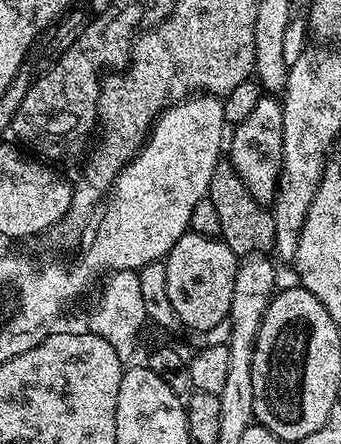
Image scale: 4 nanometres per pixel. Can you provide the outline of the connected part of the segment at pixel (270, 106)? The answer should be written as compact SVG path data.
M261 95L253 113L231 130L230 144L226 149L227 160L231 161L242 183L246 183L246 191L250 191L250 195L254 195L254 199L261 203L271 203L276 199L282 167L283 114L283 104L275 96Z

